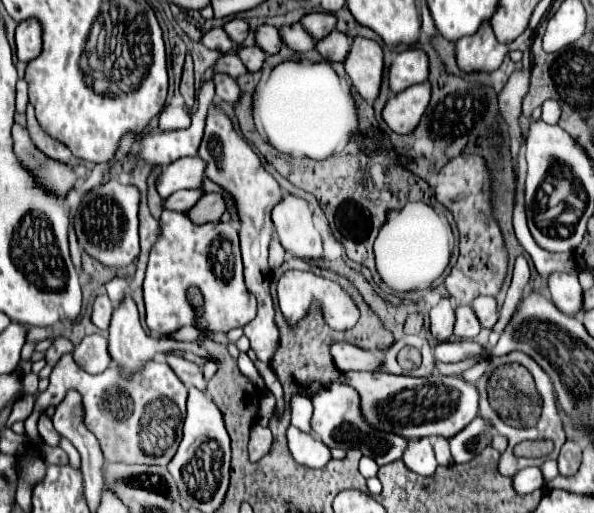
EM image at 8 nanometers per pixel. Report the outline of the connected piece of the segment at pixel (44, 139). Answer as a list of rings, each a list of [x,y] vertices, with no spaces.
[[[28,105],[28,109],[26,109],[26,117],[28,117],[28,133],[30,133],[32,143],[34,143],[46,157],[68,165],[68,163],[74,159],[72,153],[70,153],[70,149],[68,149],[66,145],[62,145],[62,143],[56,143],[54,139],[50,139],[50,137],[38,127],[38,121],[36,121],[36,117],[34,117],[34,107],[32,107],[32,105]]]

